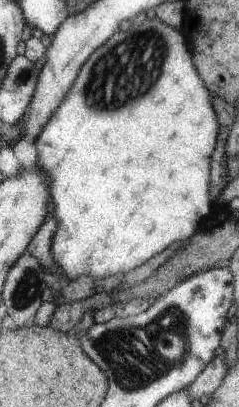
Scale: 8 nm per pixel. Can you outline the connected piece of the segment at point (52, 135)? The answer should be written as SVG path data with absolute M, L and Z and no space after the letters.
M147 16L139 24L132 23L128 31L114 32L82 64L73 86L66 92L66 98L62 100L62 104L58 104L58 108L54 109L54 114L50 116L33 142L36 147L34 166L48 178L49 200L54 204L52 214L57 221L57 232L53 236L50 252L53 254L54 262L62 270L63 279L67 282L78 276L92 276L97 279L113 274L125 274L132 268L140 266L142 262L146 263L146 260L162 252L170 244L191 237L197 231L198 222L206 218L210 212L211 203L208 200L210 154L216 144L219 124L213 108L213 98L205 82L198 76L197 69L194 68L193 54L190 53L188 44L184 46L184 39L182 30L176 30L156 17Z

